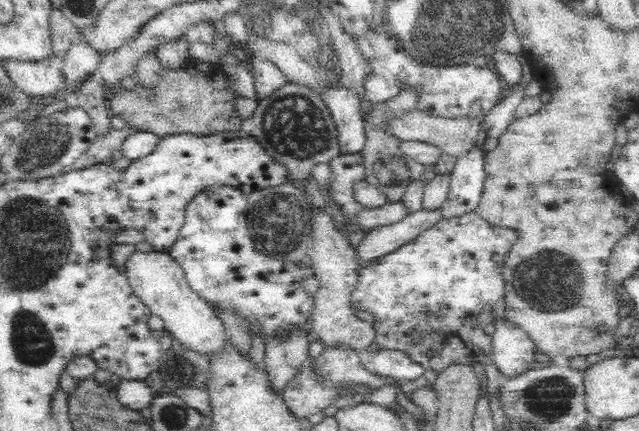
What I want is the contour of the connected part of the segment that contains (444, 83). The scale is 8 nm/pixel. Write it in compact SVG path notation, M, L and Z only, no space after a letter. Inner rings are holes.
M382 28L377 34L371 34L369 38L356 39L357 45L361 47L363 55L371 64L373 73L367 76L367 90L365 98L371 102L384 102L397 96L401 89L419 87L419 100L416 108L422 108L430 112L433 116L477 116L477 114L487 114L500 99L504 97L501 82L497 74L494 74L488 67L475 67L474 65L449 66L449 68L437 68L435 66L424 66L415 63L408 58L404 52L396 48L398 40L392 39L392 34L388 34Z

